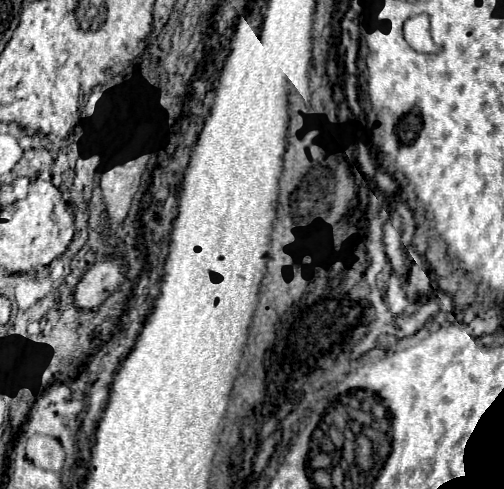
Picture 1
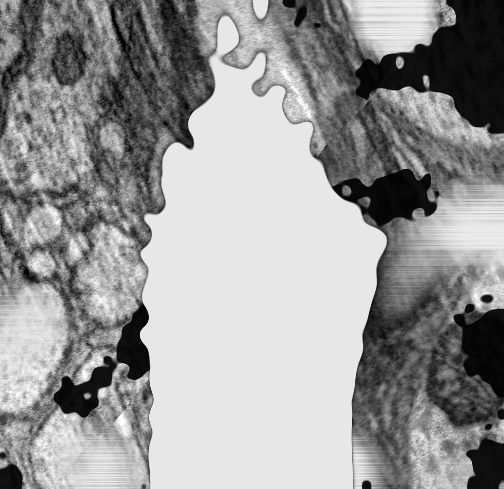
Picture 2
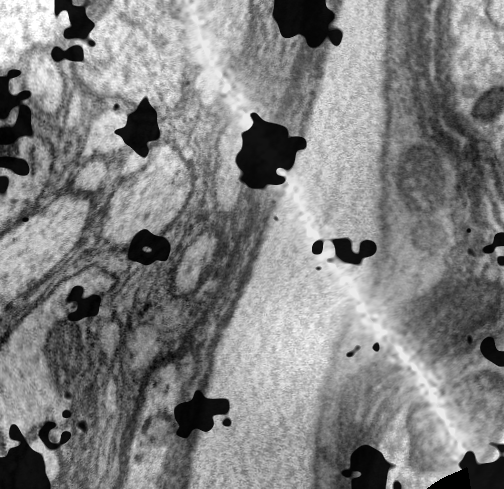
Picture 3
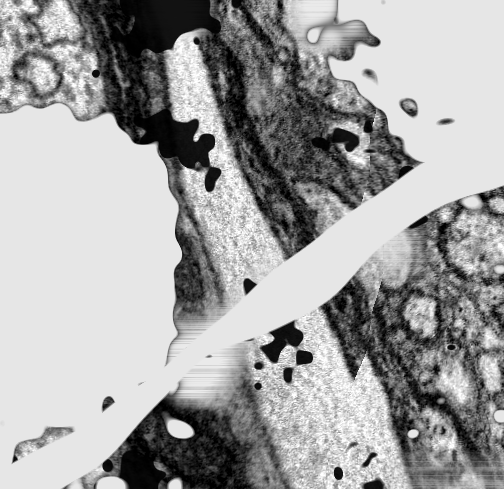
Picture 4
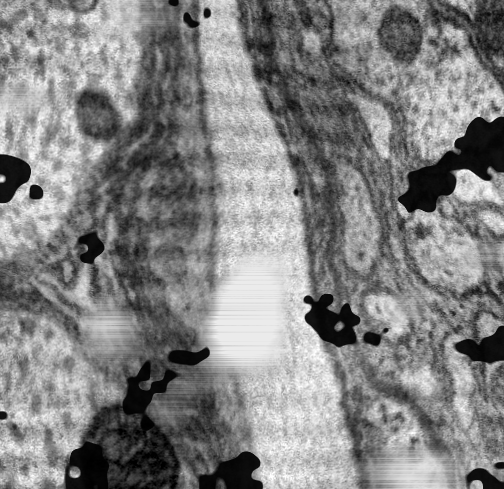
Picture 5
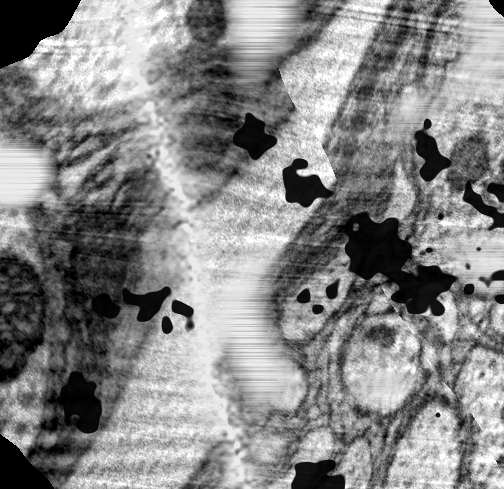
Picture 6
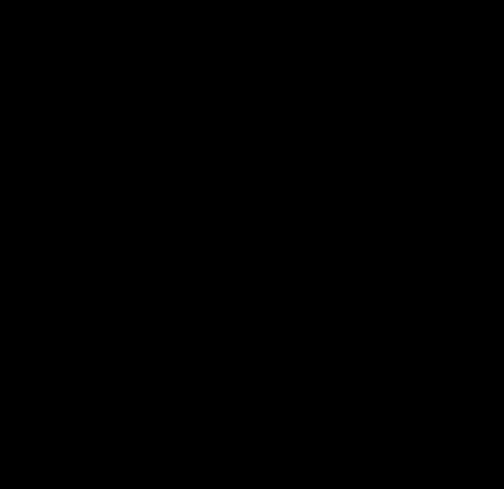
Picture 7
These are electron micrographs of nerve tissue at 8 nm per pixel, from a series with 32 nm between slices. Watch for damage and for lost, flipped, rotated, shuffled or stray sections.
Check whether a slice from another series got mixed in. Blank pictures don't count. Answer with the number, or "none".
none

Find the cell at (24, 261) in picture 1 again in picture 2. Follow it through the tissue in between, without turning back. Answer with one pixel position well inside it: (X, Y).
(113, 281)

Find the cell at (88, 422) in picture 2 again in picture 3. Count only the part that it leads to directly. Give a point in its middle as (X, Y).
(40, 369)

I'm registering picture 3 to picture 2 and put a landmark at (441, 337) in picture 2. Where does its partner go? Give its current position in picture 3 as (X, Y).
(450, 382)

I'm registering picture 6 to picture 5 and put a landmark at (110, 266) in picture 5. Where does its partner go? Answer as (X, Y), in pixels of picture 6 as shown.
(126, 163)

